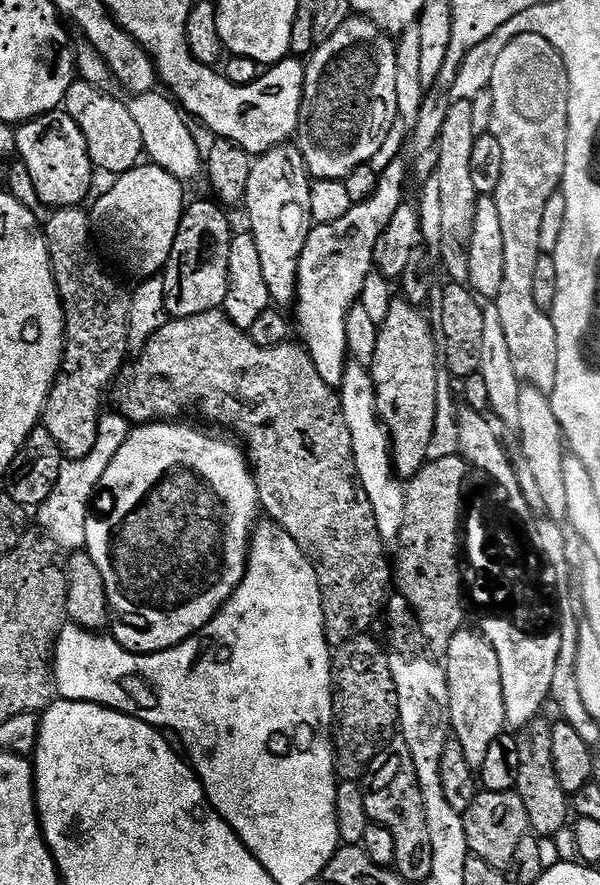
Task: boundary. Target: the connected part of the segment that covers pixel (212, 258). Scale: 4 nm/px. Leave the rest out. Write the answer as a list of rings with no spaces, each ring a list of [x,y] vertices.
[[[215,199],[196,200],[185,207],[178,234],[174,238],[174,250],[162,273],[166,290],[166,310],[169,317],[181,320],[194,314],[206,314],[223,309],[228,293],[230,274],[230,246],[234,227]]]

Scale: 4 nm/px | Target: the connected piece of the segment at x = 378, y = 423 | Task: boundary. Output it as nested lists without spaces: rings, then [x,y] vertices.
[[[359,362],[349,363],[348,369],[344,372],[344,381],[338,389],[338,395],[346,424],[350,426],[350,438],[354,438],[356,469],[362,486],[370,498],[370,506],[374,510],[380,536],[385,545],[395,545],[400,539],[400,531],[404,525],[406,488],[394,467],[392,437],[389,436],[388,429],[376,408],[376,387],[372,381],[371,371]]]

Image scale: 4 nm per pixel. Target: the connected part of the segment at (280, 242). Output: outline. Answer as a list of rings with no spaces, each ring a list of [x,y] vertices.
[[[295,143],[274,146],[252,161],[250,182],[246,182],[242,204],[248,207],[247,227],[254,242],[258,242],[258,259],[262,262],[262,274],[266,277],[266,290],[270,290],[272,304],[276,306],[292,306],[296,302],[302,250],[314,227],[310,210],[312,186],[308,167]]]

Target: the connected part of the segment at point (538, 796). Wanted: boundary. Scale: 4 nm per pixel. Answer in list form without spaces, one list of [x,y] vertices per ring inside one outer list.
[[[537,717],[517,733],[519,746],[519,772],[515,791],[526,806],[529,829],[540,838],[553,838],[567,827],[570,817],[570,800],[562,790],[561,783],[554,772],[554,758],[551,753],[552,727],[543,717]]]

